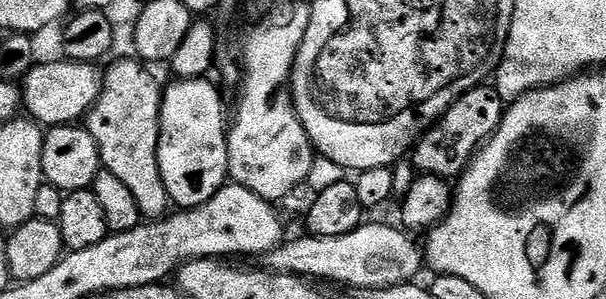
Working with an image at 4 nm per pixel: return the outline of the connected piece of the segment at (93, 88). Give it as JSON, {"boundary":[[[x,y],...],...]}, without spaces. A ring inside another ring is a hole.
{"boundary":[[[58,58],[52,64],[36,63],[21,81],[23,108],[26,115],[48,129],[63,124],[79,124],[97,102],[103,89],[104,69],[98,63],[79,64],[76,60]]]}

